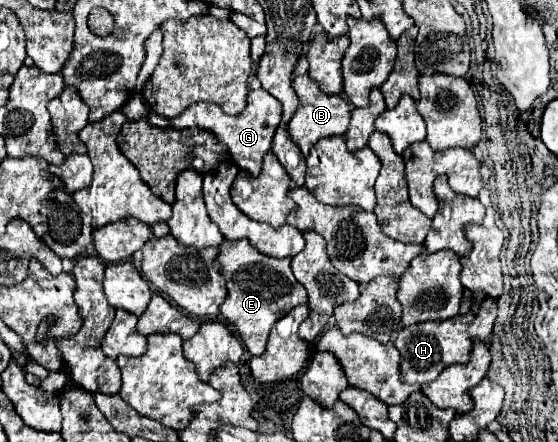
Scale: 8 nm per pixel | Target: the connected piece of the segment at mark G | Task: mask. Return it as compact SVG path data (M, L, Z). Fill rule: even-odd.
M256 89L256 91L250 91L248 95L248 105L246 109L240 113L240 115L226 115L216 103L206 103L206 101L200 101L200 103L194 103L190 105L182 115L178 115L176 119L172 119L172 127L174 129L186 129L186 127L192 127L192 125L198 125L202 129L208 129L212 131L218 141L222 141L224 145L228 145L230 149L230 157L234 161L234 165L238 165L240 169L246 169L250 171L250 175L258 175L260 169L262 169L262 157L270 151L272 147L272 137L274 137L274 131L278 127L282 119L282 111L280 111L280 101L274 99L268 91L264 89Z

